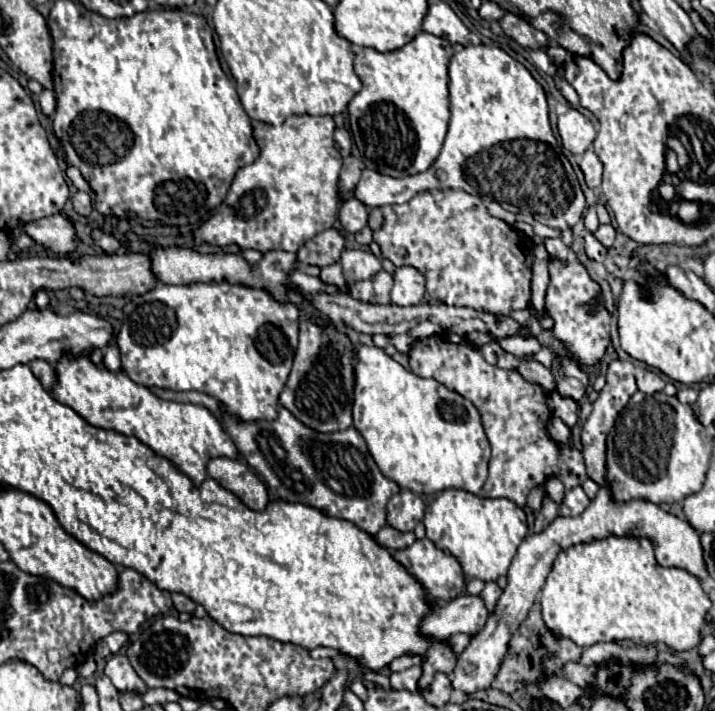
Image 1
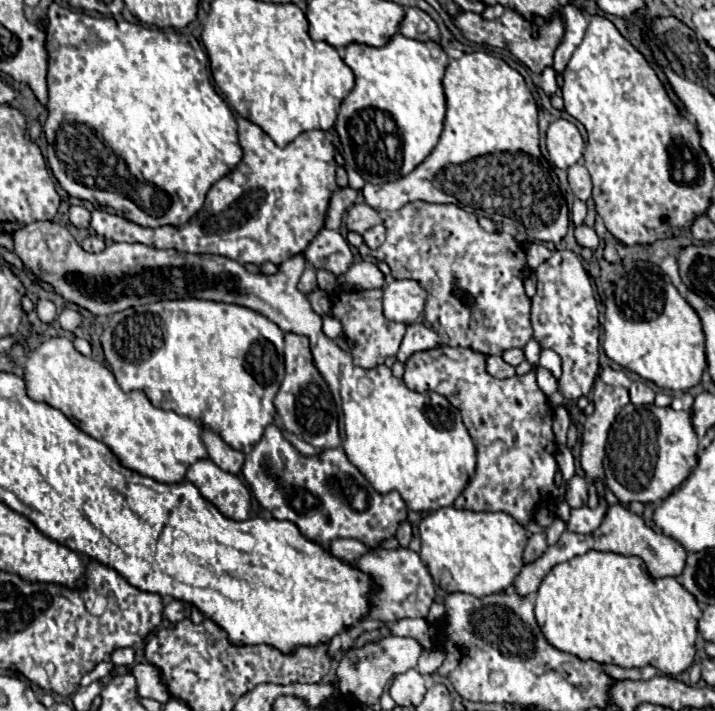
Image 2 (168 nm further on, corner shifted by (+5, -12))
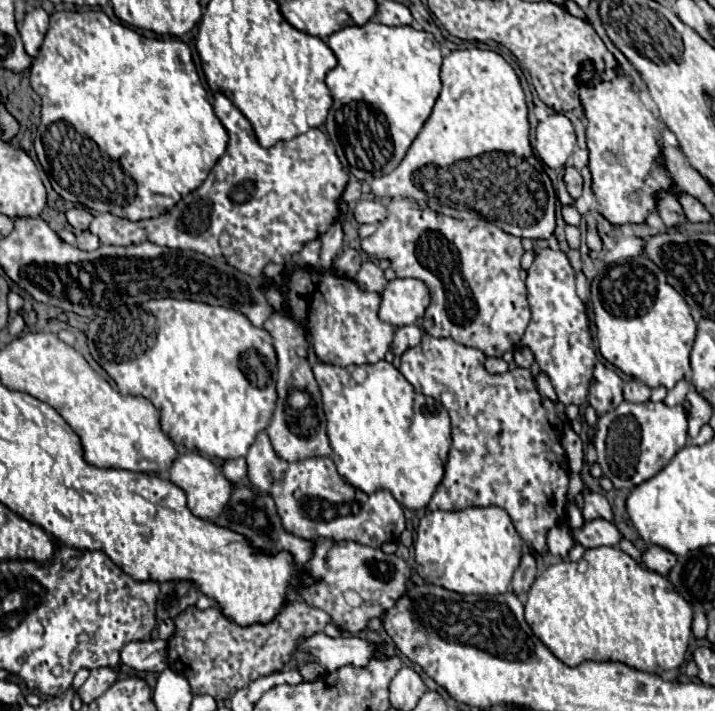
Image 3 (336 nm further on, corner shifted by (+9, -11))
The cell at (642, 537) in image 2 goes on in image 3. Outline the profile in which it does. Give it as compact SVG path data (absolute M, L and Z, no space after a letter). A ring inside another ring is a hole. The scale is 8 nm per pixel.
M650 545L644 553L642 553L642 559L640 563L654 571L654 573L660 573L660 575L668 575L668 571L676 565L676 555L664 547L658 547L658 545Z

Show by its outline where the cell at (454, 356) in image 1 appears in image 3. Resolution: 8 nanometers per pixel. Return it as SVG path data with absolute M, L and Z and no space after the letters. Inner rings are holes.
M424 333L418 347L412 347L402 355L400 373L408 379L416 393L438 399L448 409L454 425L448 467L436 495L430 501L430 509L456 511L464 507L504 507L520 537L536 553L546 553L546 533L556 523L562 523L568 503L566 491L570 469L560 445L562 423L554 413L554 405L538 393L530 369L516 367L504 375L490 375L482 361L482 351L464 347L452 339L436 339L428 333Z

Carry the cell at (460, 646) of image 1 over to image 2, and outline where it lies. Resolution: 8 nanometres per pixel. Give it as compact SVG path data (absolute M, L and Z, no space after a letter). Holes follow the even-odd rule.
M430 648L430 650L424 650L424 652L422 652L416 670L418 670L420 674L428 676L428 674L434 674L436 668L438 668L442 662L444 662L444 652L438 650L438 648Z

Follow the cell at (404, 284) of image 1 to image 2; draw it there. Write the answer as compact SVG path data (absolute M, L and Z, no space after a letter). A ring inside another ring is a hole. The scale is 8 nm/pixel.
M394 280L384 286L384 316L392 322L414 324L424 312L426 296L416 280Z

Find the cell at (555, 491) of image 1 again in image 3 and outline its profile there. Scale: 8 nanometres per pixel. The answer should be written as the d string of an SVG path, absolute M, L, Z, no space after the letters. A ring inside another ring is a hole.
M556 525L556 527L552 527L552 529L548 531L546 545L548 545L548 553L550 553L550 555L566 557L568 549L574 545L574 537L572 537L562 525Z

